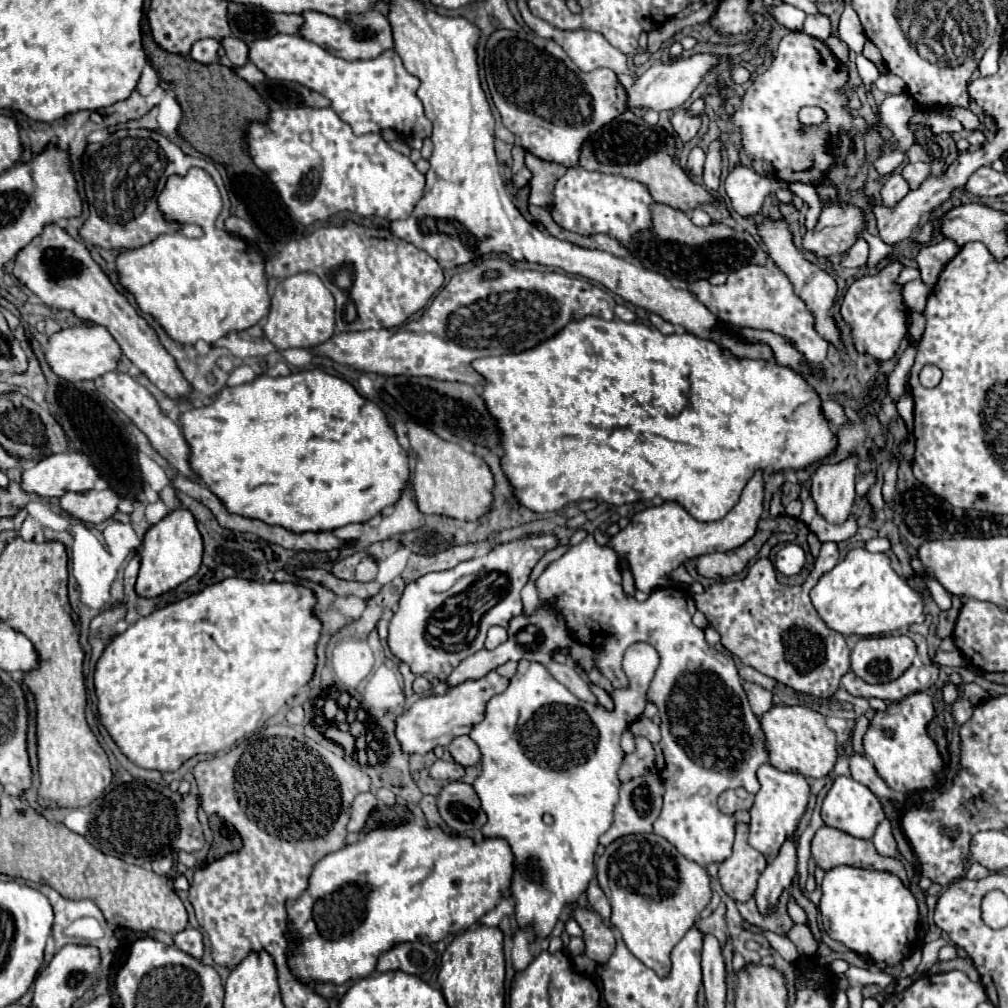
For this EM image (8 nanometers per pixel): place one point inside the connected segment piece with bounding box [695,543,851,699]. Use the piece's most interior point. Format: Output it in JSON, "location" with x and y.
{"location":[774,628]}

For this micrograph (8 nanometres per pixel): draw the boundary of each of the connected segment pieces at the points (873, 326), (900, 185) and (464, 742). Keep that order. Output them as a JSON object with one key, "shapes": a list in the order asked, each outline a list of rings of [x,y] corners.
{"shapes":[[[[891,259],[877,275],[859,277],[847,289],[841,305],[841,315],[851,325],[857,351],[869,353],[879,361],[891,359],[897,353],[901,339],[907,335],[909,309],[903,301],[903,287],[897,283],[901,271],[903,271],[903,263],[897,259]]],[[[891,173],[887,183],[883,185],[881,189],[881,197],[883,197],[883,205],[891,207],[895,205],[899,199],[903,199],[905,195],[909,193],[909,187],[907,187],[907,181],[899,175],[899,173]]],[[[465,735],[465,737],[457,737],[451,741],[449,745],[449,753],[453,755],[453,759],[457,763],[461,763],[463,767],[469,767],[469,765],[477,765],[479,759],[481,759],[481,753],[479,753],[479,747]]]]}

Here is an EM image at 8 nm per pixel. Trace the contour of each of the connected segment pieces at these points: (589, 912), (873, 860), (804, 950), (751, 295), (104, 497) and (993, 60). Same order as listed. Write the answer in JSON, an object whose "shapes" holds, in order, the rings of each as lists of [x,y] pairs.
{"shapes":[[[[569,905],[569,907],[573,909],[573,919],[583,929],[585,955],[597,961],[599,965],[607,963],[607,959],[611,957],[611,951],[615,951],[615,945],[617,945],[613,929],[607,927],[593,909],[577,907],[577,905]]],[[[821,827],[811,845],[811,853],[815,863],[821,869],[833,869],[837,865],[851,865],[851,867],[863,867],[863,869],[879,869],[889,871],[897,877],[901,877],[903,883],[907,883],[905,867],[895,857],[883,857],[875,851],[875,845],[871,839],[855,839],[853,835],[847,835],[845,831],[839,831],[835,827]]],[[[793,925],[787,937],[795,943],[795,947],[797,947],[799,955],[815,957],[815,951],[817,951],[819,943],[817,943],[817,939],[813,937],[813,933],[809,931],[809,927],[807,927],[807,925]]],[[[753,263],[741,267],[729,273],[723,285],[711,285],[707,279],[699,279],[695,283],[687,283],[685,289],[691,291],[713,315],[717,315],[723,321],[729,321],[739,327],[769,329],[789,337],[811,365],[819,365],[827,355],[829,343],[817,335],[813,327],[813,315],[807,311],[803,301],[795,295],[789,279],[773,263],[767,263],[763,267]]],[[[107,487],[103,491],[95,491],[95,489],[81,491],[81,493],[69,491],[67,495],[61,497],[59,507],[81,521],[103,523],[113,517],[119,501],[121,501],[119,493],[115,493],[111,487]]],[[[995,41],[995,43],[985,51],[985,55],[983,55],[983,59],[981,59],[981,63],[979,63],[978,66],[983,77],[995,75],[995,71],[997,71],[997,59],[999,59],[999,47],[1001,47],[1001,43]]]]}

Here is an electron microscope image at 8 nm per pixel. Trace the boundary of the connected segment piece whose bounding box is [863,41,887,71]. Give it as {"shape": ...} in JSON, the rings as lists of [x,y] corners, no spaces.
{"shape":[[[867,41],[865,43],[865,47],[863,47],[863,55],[879,69],[879,71],[887,71],[887,67],[885,67],[885,63],[883,63],[883,57],[881,57],[881,51],[871,43],[871,41]]]}

